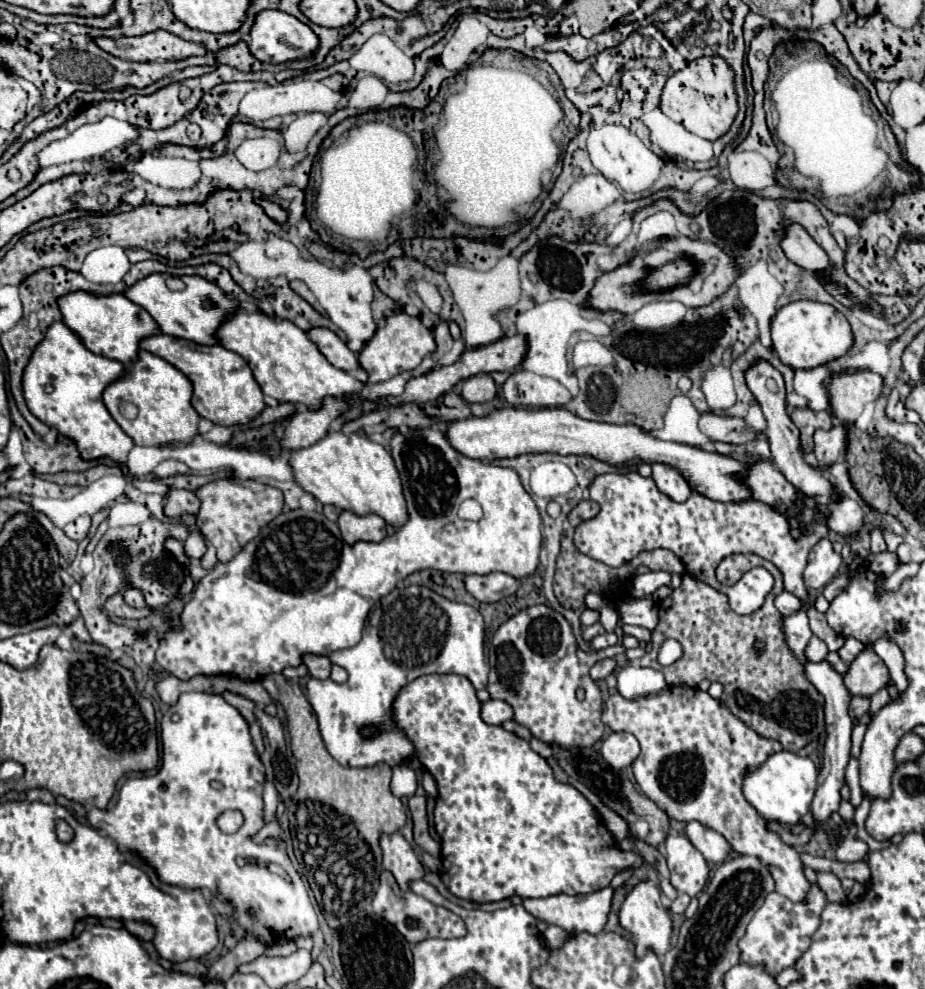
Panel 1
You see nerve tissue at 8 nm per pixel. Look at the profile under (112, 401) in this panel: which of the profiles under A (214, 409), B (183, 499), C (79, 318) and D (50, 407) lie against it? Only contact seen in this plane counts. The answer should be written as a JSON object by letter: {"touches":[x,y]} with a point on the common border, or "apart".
{"A":{"touches":[181,373]},"B":"apart","C":{"touches":[134,359]},"D":{"touches":[109,412]}}

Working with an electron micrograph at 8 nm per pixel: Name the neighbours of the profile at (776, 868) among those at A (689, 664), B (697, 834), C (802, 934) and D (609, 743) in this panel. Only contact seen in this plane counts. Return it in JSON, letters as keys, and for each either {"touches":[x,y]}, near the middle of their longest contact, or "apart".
{"A":{"touches":[749,725]},"B":{"touches":[712,830]},"C":{"touches":[792,899]},"D":{"touches":[635,737]}}

